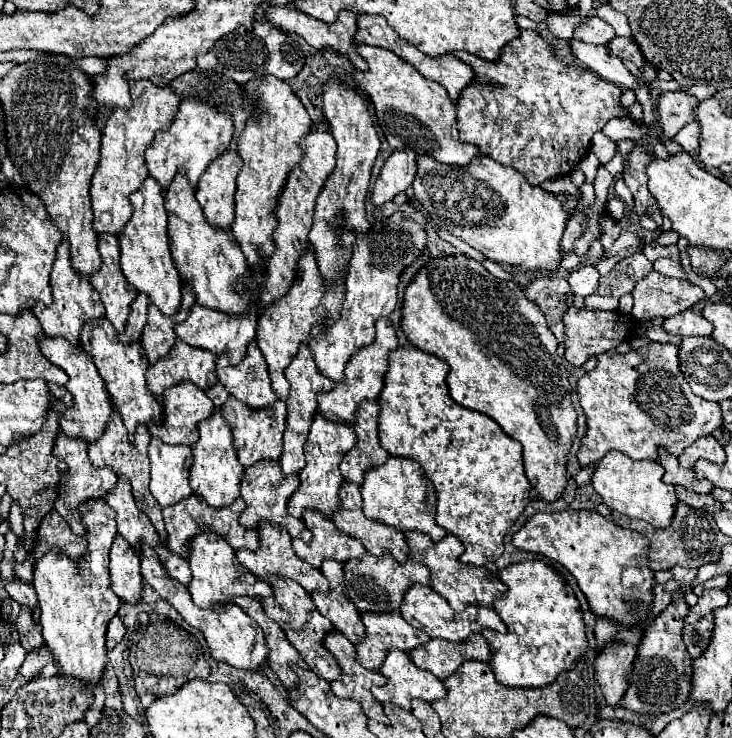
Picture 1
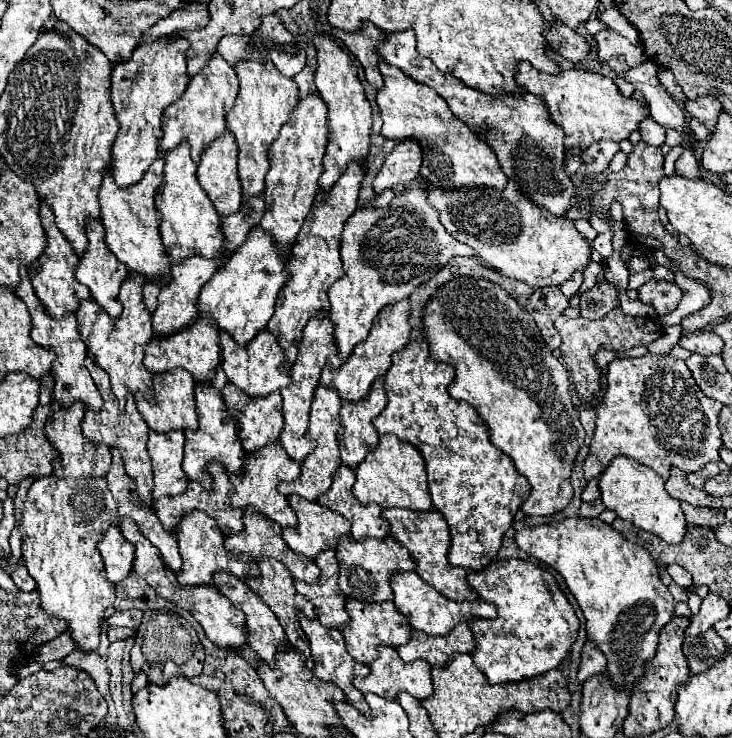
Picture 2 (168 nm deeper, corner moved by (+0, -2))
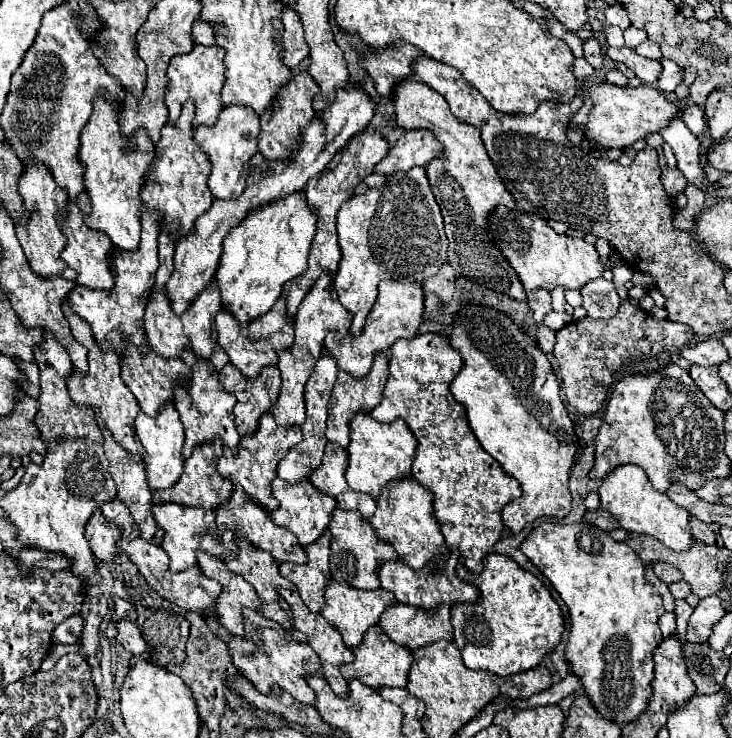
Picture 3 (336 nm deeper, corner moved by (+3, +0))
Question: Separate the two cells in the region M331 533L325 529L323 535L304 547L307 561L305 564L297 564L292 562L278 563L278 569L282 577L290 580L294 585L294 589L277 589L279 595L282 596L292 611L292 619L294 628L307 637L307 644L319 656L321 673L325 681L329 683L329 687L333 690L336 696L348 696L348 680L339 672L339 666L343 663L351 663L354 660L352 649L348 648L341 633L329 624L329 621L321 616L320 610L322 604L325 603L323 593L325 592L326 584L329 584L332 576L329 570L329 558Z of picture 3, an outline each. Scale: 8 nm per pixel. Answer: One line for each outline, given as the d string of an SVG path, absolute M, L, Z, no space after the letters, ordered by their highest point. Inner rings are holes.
M325 529L323 535L304 547L307 561L305 564L292 562L278 563L282 577L299 591L303 603L313 613L320 613L325 603L323 593L332 576L329 570L331 533Z
M277 589L279 595L282 596L287 604L289 604L292 611L292 619L294 628L307 637L307 644L313 651L319 656L321 673L325 678L325 681L329 683L329 687L333 690L336 696L347 697L348 696L348 680L339 672L339 666L343 663L351 663L354 660L352 649L348 648L341 633L329 624L329 621L321 616L321 613L313 613L307 609L307 606L303 603L299 591L294 589Z

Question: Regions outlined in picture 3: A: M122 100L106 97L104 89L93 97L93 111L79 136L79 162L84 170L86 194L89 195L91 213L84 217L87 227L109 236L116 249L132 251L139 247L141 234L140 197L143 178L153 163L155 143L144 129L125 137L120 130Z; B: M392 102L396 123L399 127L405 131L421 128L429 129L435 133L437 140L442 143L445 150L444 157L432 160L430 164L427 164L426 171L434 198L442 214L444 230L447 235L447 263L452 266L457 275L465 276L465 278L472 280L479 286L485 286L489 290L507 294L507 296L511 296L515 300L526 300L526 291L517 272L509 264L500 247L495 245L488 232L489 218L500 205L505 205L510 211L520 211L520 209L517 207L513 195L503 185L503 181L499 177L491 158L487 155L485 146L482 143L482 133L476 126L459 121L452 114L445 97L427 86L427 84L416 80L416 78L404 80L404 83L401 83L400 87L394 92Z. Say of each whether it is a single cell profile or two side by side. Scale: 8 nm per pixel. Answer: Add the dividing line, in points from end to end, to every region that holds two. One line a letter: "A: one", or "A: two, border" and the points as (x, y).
A: one
B: one

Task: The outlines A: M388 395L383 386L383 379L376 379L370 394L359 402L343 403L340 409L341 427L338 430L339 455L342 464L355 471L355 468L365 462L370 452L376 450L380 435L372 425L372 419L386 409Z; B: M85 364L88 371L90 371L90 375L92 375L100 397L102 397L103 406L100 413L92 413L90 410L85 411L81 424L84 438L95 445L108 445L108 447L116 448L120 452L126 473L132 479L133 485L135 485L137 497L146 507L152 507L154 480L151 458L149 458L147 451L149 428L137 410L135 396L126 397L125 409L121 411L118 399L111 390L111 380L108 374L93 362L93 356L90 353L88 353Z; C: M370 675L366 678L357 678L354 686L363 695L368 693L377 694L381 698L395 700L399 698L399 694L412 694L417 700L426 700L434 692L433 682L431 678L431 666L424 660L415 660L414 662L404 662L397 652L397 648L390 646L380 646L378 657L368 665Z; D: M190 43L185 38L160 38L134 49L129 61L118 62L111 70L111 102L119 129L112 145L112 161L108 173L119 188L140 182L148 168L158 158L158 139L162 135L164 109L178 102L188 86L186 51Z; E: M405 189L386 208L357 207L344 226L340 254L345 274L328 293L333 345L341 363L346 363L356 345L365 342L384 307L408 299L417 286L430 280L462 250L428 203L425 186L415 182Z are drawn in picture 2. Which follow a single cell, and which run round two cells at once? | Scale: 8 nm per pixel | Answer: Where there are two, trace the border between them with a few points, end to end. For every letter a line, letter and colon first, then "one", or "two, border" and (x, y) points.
A: one
B: one
C: one
D: one
E: one

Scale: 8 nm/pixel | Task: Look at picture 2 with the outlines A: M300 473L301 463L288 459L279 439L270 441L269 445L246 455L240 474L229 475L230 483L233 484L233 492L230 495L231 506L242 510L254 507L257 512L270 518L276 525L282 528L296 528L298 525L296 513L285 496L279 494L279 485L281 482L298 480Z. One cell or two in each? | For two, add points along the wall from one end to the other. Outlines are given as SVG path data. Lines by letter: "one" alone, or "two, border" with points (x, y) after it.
A: one

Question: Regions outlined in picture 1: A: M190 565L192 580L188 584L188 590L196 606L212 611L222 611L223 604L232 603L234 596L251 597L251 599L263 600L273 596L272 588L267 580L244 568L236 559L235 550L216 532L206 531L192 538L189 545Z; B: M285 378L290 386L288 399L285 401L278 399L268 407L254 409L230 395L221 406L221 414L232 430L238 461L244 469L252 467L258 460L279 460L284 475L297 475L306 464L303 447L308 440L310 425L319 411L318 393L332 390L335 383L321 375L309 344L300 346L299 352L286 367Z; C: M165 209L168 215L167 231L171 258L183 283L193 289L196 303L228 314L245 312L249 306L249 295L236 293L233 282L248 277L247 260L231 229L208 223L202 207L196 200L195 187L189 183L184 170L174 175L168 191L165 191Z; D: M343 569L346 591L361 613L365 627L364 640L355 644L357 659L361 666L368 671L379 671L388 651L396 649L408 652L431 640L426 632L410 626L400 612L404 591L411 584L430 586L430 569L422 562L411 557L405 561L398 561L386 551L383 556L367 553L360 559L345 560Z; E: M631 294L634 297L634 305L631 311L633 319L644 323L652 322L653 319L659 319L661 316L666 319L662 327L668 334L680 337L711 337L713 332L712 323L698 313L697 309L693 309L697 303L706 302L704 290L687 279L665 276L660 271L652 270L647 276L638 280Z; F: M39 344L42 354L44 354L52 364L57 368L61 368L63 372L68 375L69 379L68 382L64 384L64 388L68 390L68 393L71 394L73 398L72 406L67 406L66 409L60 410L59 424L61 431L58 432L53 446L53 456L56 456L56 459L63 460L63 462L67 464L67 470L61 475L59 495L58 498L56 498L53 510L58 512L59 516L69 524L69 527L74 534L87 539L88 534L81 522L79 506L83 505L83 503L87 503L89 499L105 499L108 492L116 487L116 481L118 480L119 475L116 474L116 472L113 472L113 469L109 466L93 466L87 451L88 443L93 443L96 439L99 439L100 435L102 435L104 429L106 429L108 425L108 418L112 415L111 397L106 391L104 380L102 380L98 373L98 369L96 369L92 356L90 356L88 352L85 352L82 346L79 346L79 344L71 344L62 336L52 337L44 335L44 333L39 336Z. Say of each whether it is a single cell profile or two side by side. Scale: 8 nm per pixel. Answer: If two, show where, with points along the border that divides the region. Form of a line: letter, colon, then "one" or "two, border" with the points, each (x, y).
A: one
B: two, border (285, 401), (285, 428), (279, 459)
C: one
D: two, border (399, 609), (395, 608), (390, 611), (381, 612), (363, 611), (361, 613)
E: two, border (692, 309), (688, 308), (665, 318)
F: two, border (61, 431), (75, 438), (82, 438), (87, 443)

